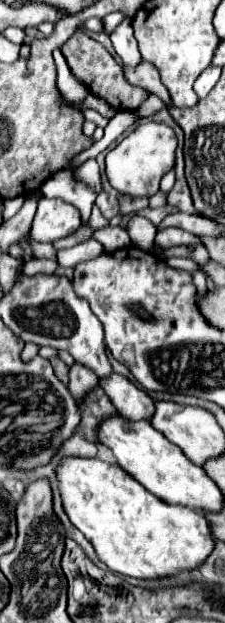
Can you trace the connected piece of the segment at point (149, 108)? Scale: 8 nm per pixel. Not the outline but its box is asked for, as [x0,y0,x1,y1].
[137,95,167,119]

